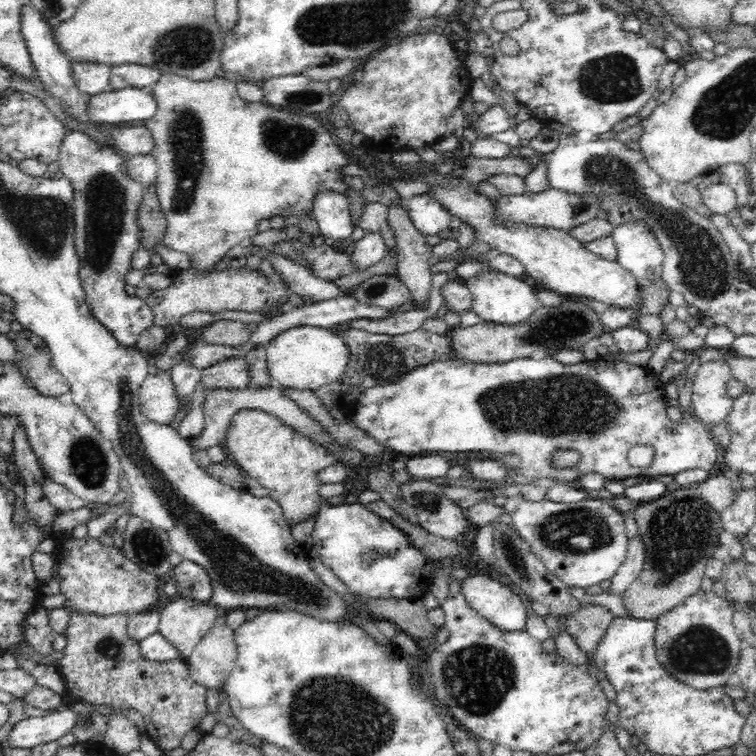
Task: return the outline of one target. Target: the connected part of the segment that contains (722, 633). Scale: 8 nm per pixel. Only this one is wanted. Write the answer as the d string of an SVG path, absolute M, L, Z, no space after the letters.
M698 589L684 602L655 620L657 659L674 678L696 690L725 685L736 670L743 647L743 641L732 623L735 609L736 606L716 596L713 589L709 592Z

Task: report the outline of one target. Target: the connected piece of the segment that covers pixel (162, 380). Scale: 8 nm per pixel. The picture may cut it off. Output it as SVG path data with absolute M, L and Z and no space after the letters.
M150 370L139 391L141 413L152 422L169 425L180 407L177 390L169 371Z

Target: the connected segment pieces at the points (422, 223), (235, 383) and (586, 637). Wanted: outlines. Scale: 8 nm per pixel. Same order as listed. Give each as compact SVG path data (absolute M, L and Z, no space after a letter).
M419 194L410 198L406 207L420 233L426 236L440 235L442 232L451 230L451 214L427 194Z
M226 358L201 370L201 381L206 389L243 390L249 387L250 371L245 358Z
M586 603L564 616L563 624L580 650L593 656L613 618L614 615L606 607Z

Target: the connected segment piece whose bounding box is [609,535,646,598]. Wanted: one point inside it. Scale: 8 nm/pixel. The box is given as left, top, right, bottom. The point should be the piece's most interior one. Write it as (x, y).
(633, 564)

